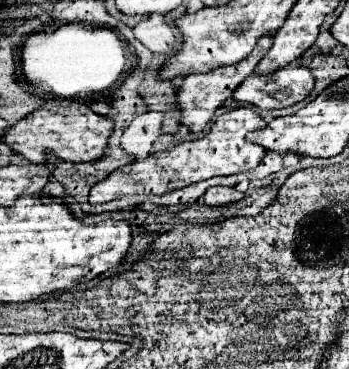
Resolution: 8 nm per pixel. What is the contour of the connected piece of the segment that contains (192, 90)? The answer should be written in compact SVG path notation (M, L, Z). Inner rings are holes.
M264 36L262 40L258 40L254 52L250 56L246 56L242 62L238 62L234 66L216 68L208 74L190 74L190 76L186 76L182 80L182 84L178 86L178 90L176 90L176 104L178 104L178 110L182 112L180 124L188 126L190 132L196 132L196 134L202 132L204 126L208 124L208 120L214 116L214 112L222 106L222 102L228 100L232 96L232 92L238 88L238 84L254 72L256 64L262 60L262 56L266 56L270 46L272 46L272 36Z

